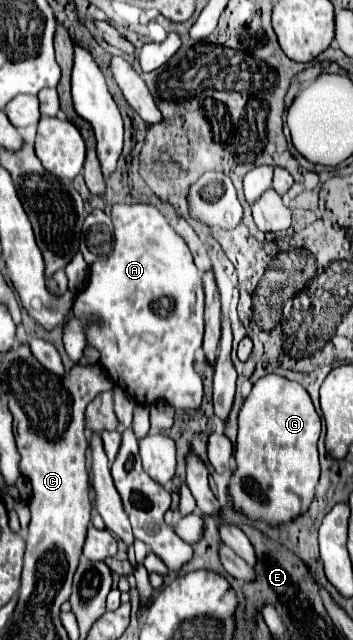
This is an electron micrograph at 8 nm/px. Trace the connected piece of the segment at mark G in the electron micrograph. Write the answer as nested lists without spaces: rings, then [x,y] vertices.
[[[266,375],[258,379],[238,415],[238,439],[234,449],[236,469],[228,483],[228,493],[232,497],[234,509],[248,519],[264,521],[270,527],[290,523],[300,513],[304,513],[314,499],[314,491],[320,477],[320,463],[316,449],[318,437],[320,437],[320,417],[312,405],[308,391],[300,383],[280,375]]]

